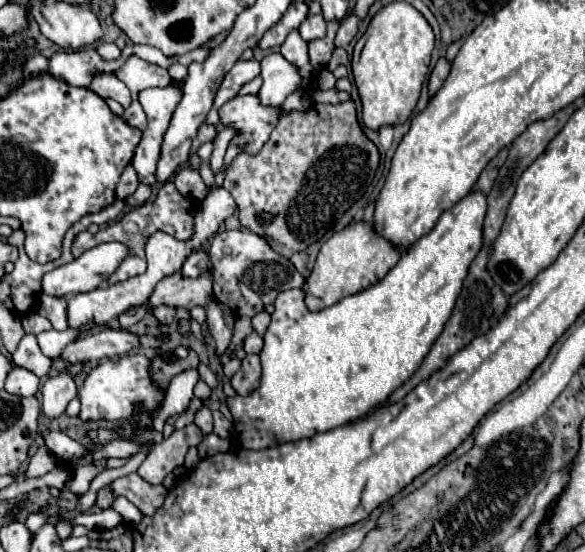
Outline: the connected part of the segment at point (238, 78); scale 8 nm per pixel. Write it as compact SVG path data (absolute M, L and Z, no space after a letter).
M240 59L240 61L232 67L232 71L224 77L224 81L222 81L222 85L220 85L220 89L218 89L218 93L216 93L214 105L212 105L212 109L210 109L208 123L218 123L218 121L220 121L218 109L220 109L226 101L230 101L232 97L236 97L238 89L240 89L244 83L252 81L252 79L258 77L258 75L260 75L260 61L256 61L256 59L242 61L242 59Z

